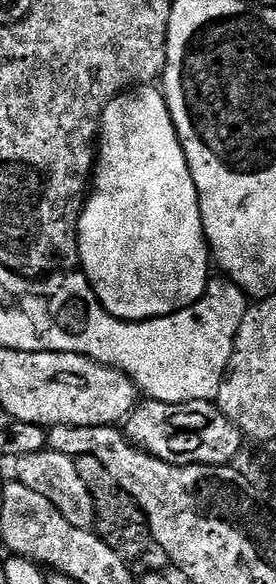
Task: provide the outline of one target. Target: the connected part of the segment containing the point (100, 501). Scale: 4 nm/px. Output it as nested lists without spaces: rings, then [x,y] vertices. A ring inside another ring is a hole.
[[[76,456],[74,461],[77,466],[77,474],[81,474],[81,482],[85,482],[85,486],[93,498],[95,535],[103,539],[105,546],[109,546],[109,550],[113,550],[113,554],[117,554],[128,562],[138,562],[153,543],[145,514],[137,506],[134,498],[125,494],[125,490],[121,490],[121,486],[117,486],[113,474],[109,474],[109,470],[105,470],[105,466],[101,466],[101,462],[97,462],[97,458]]]

